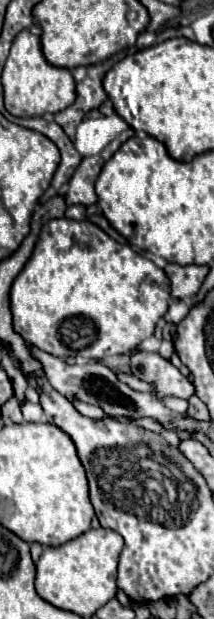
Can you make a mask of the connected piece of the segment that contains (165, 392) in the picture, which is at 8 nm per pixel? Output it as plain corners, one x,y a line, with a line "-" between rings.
137,350
135,354
129,356
127,364
133,376
151,384
155,400
163,400
167,396
189,398
195,392
193,384
159,352
149,354

